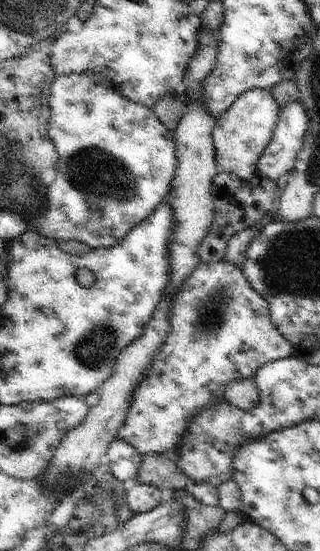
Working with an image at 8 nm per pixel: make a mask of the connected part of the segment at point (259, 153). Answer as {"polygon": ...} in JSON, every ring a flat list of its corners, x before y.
{"polygon":[[256,88,241,99,219,119,215,129,217,156,221,173,236,174,244,181,252,181,261,171,260,160,276,135,283,108,271,90]]}

